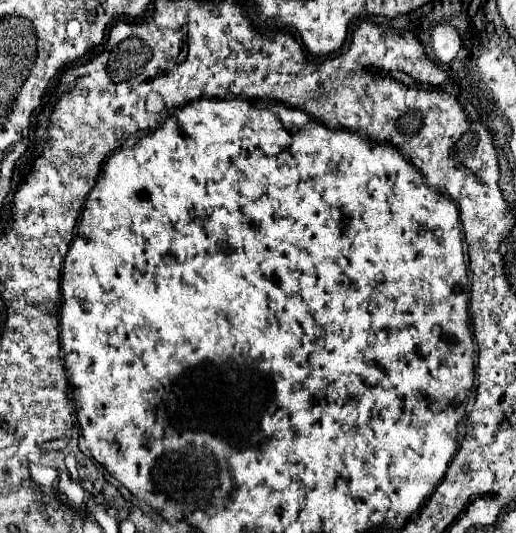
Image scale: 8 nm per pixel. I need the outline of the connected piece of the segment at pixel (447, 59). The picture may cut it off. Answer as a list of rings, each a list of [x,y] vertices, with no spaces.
[[[437,25],[431,33],[431,51],[439,63],[451,63],[461,47],[459,33],[451,25]]]

